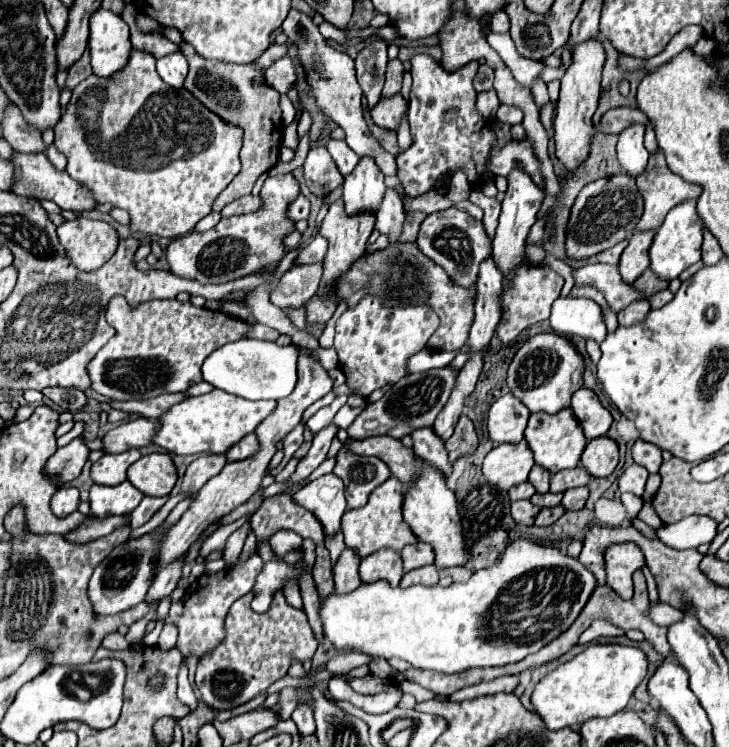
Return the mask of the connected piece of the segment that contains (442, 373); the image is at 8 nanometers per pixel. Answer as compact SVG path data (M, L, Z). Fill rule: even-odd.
M434 368L418 374L408 374L400 382L396 382L378 402L368 404L362 414L350 424L348 438L350 440L364 440L378 434L388 434L394 438L404 438L418 428L428 428L434 424L436 416L442 412L444 404L450 398L458 378L458 370L454 368Z

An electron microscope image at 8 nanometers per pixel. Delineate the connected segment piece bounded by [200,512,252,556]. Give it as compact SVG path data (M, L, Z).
M250 512L250 514L246 514L246 516L242 516L242 518L240 518L240 520L236 520L236 522L228 524L228 526L220 526L220 530L216 530L216 532L212 534L212 538L208 538L208 540L206 540L206 544L202 546L200 554L202 554L202 556L208 556L212 550L222 550L222 546L224 546L226 538L232 534L232 530L240 528L246 520L250 520L250 516L252 516L252 512Z

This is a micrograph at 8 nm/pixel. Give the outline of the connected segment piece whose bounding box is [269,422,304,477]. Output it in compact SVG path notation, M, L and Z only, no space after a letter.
M300 422L294 430L290 430L290 432L286 434L286 438L282 440L282 448L284 448L283 461L269 473L270 475L275 477L279 474L282 471L282 468L288 463L288 460L294 456L294 452L296 452L298 446L302 444L302 432L304 432L304 424Z

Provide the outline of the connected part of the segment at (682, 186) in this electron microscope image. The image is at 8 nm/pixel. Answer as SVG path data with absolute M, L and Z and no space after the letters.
M660 150L650 154L646 170L636 176L636 184L644 196L644 214L638 222L638 230L658 230L674 206L688 198L698 198L702 192L698 184L684 182L672 174Z

